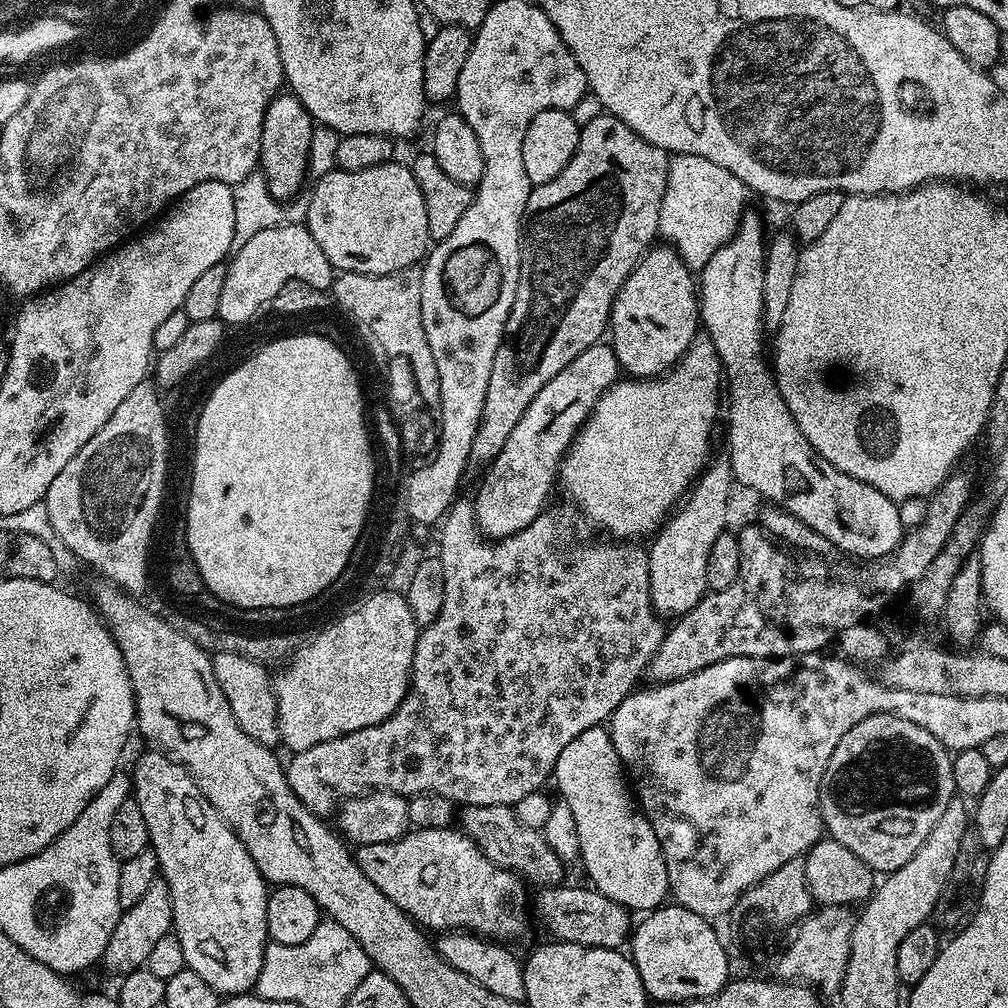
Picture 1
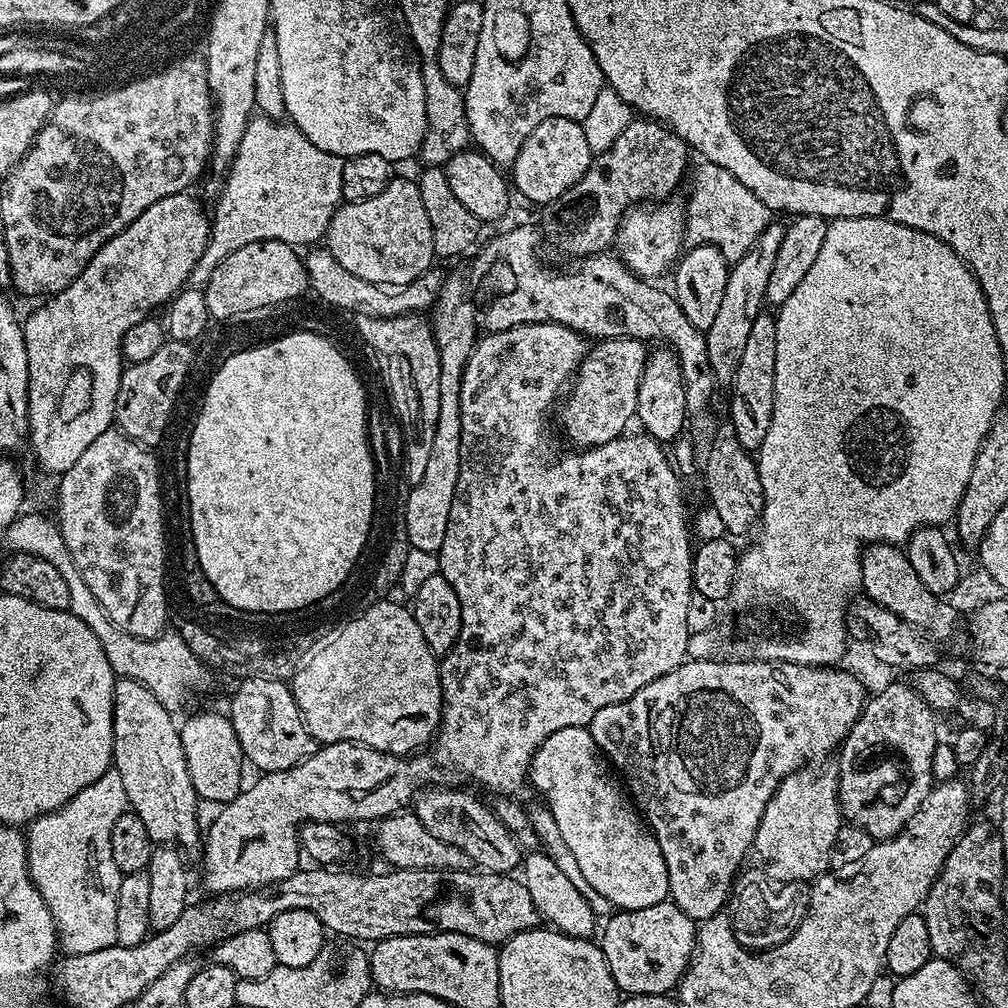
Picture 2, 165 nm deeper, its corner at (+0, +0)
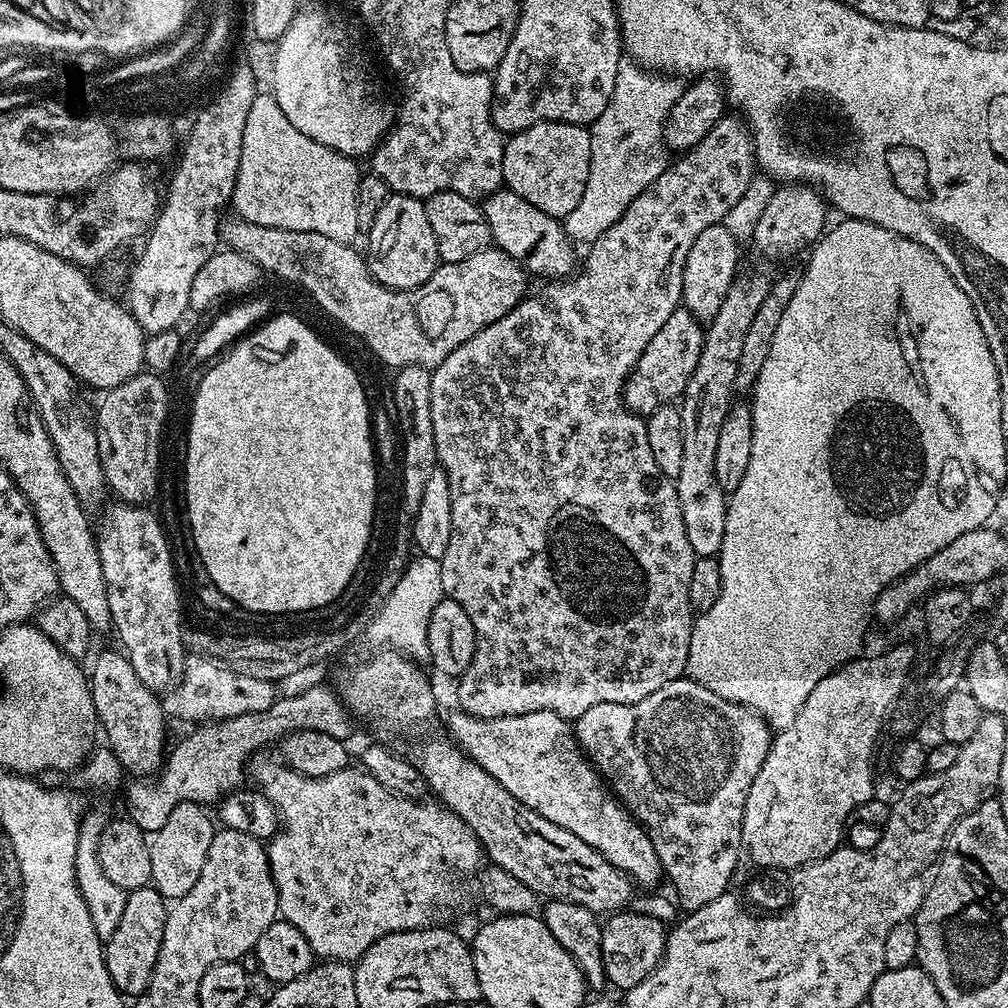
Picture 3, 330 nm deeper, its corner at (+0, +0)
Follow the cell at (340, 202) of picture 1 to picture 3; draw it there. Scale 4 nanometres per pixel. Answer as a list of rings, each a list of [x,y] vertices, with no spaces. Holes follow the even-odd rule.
[[[389,195],[372,225],[366,229],[366,236],[370,274],[387,288],[403,290],[422,286],[422,282],[426,282],[441,263],[438,242],[434,242],[434,230],[430,230],[430,221],[426,219],[424,200],[415,196]]]

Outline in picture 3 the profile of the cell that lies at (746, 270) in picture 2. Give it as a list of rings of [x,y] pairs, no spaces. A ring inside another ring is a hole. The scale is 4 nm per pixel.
[[[784,182],[775,189],[773,197],[767,203],[758,226],[754,228],[751,243],[768,260],[788,260],[796,256],[804,247],[815,245],[824,235],[826,223],[824,219],[830,213],[829,205],[823,195],[810,184]]]

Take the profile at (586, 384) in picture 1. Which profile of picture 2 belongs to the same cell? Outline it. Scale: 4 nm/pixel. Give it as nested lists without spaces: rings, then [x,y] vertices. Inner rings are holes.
[[[629,335],[615,336],[613,340],[602,340],[592,345],[585,351],[584,361],[576,369],[576,375],[571,381],[572,393],[563,397],[560,408],[560,424],[568,435],[569,445],[577,449],[595,448],[598,444],[605,444],[611,440],[625,435],[628,423],[633,423],[638,402],[638,386],[644,373],[644,363],[648,361],[649,349],[645,341],[635,339]]]

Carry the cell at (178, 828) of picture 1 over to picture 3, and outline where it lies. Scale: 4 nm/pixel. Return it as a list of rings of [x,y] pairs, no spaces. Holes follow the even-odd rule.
[[[120,650],[97,654],[96,661],[92,664],[92,672],[90,668],[90,687],[96,718],[99,727],[102,729],[102,736],[108,739],[105,740],[107,747],[111,748],[112,753],[118,758],[121,769],[127,775],[129,772],[129,777],[132,778],[155,777],[166,759],[166,747],[164,748],[166,717],[161,697],[150,691],[146,682],[142,682],[142,678],[138,678],[138,674],[134,674],[134,666]]]

